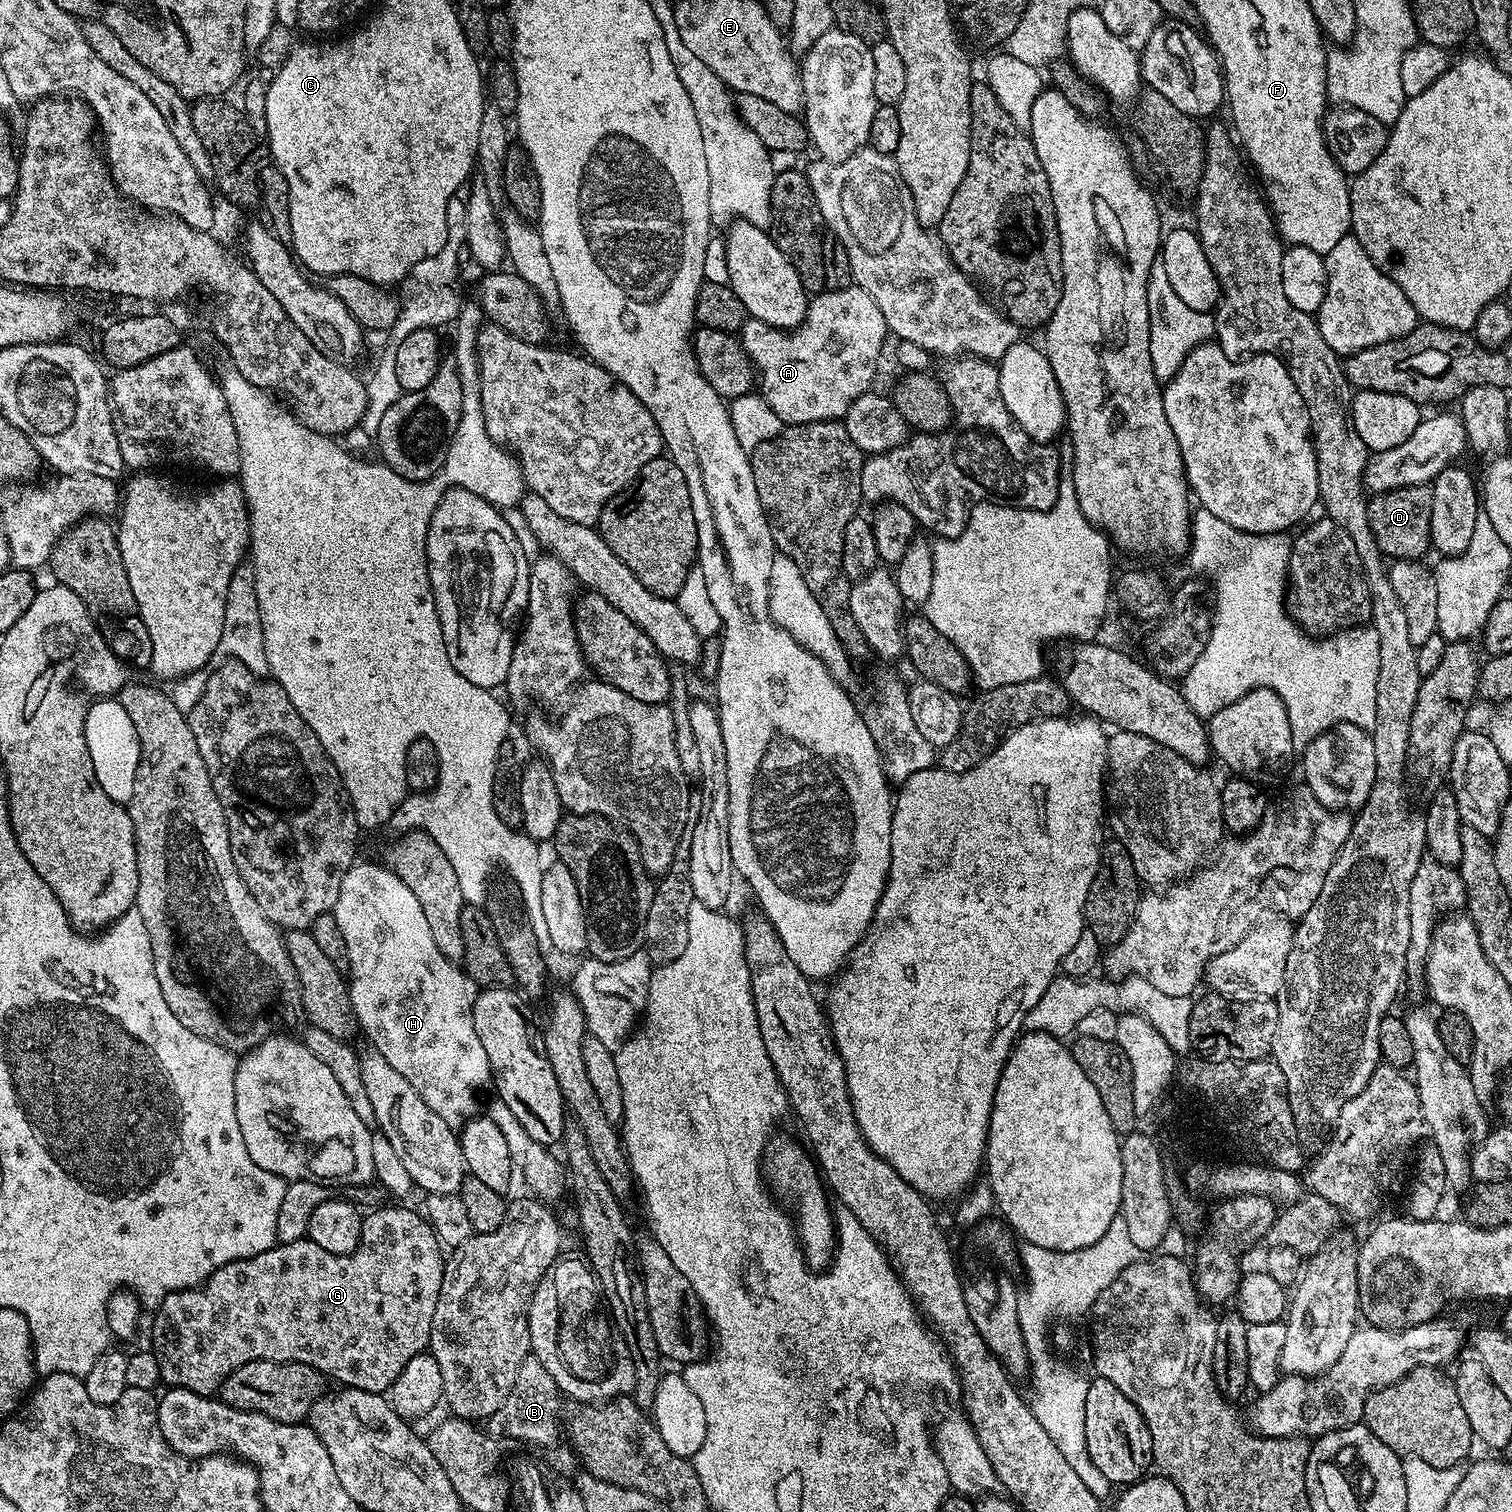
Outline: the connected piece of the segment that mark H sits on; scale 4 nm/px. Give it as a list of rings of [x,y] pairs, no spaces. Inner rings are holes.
[[[363,862],[353,864],[346,878],[342,878],[342,890],[338,894],[338,902],[334,909],[336,921],[342,929],[342,938],[346,938],[346,954],[348,955],[346,976],[352,1013],[356,1016],[359,1031],[368,1035],[367,1043],[376,1048],[378,1054],[382,1054],[382,1058],[386,1058],[386,1062],[390,1062],[390,1066],[394,1066],[394,1070],[398,1070],[398,1074],[402,1074],[403,1078],[414,1086],[414,1090],[418,1092],[426,1106],[434,1110],[439,1118],[444,1118],[446,1123],[460,1126],[473,1119],[483,1109],[480,1107],[487,1102],[488,1092],[490,1096],[490,1089],[493,1087],[490,1062],[486,1058],[486,1050],[482,1050],[478,1030],[474,1030],[472,1011],[478,985],[470,979],[467,972],[457,967],[453,961],[447,960],[442,950],[438,950],[438,946],[434,943],[434,934],[430,934],[430,922],[426,922],[426,914],[422,914],[422,905],[419,904],[418,898],[414,898],[414,890],[410,890],[410,886],[406,886],[406,882],[402,882],[402,878],[398,878],[398,874],[394,874],[391,868],[383,863],[380,864],[363,864]]]

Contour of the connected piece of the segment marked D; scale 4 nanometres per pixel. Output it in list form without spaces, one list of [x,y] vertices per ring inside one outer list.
[[[1425,485],[1399,488],[1382,492],[1368,500],[1368,521],[1381,552],[1388,558],[1419,561],[1430,552],[1430,514],[1432,513],[1432,489]]]

